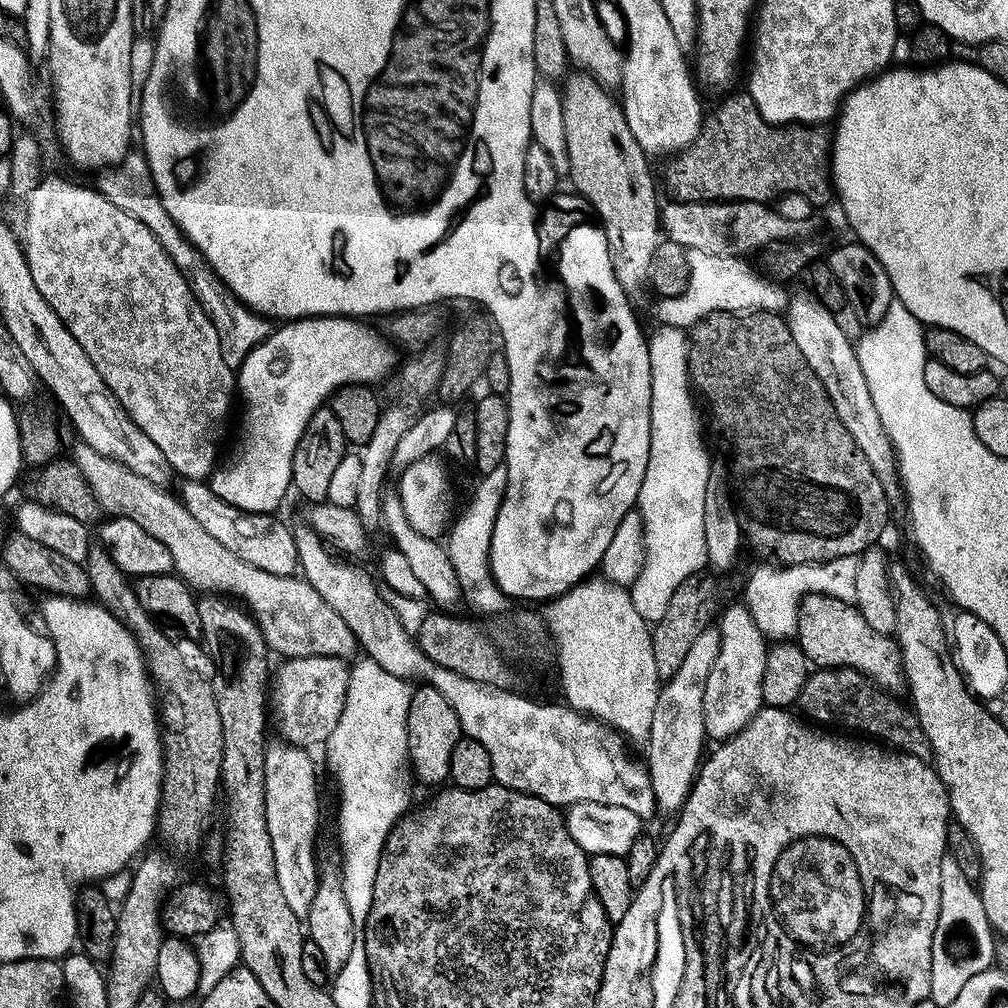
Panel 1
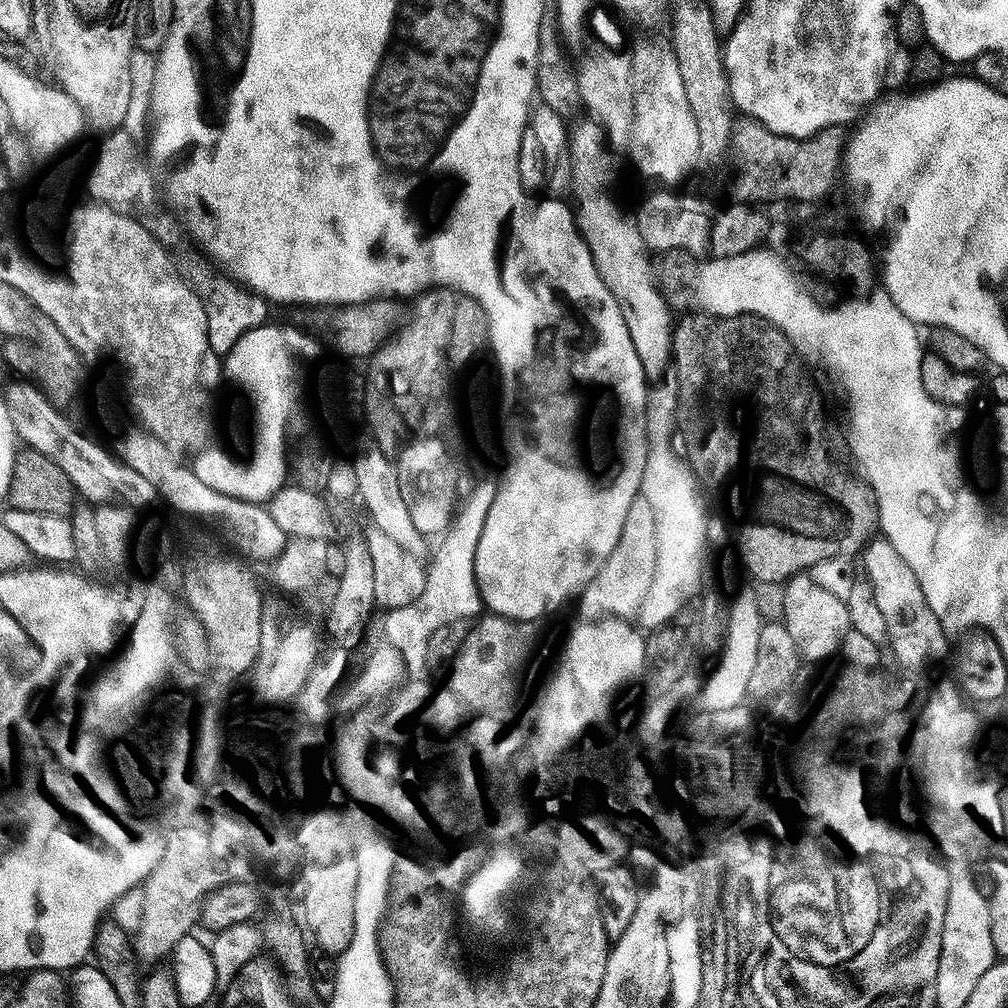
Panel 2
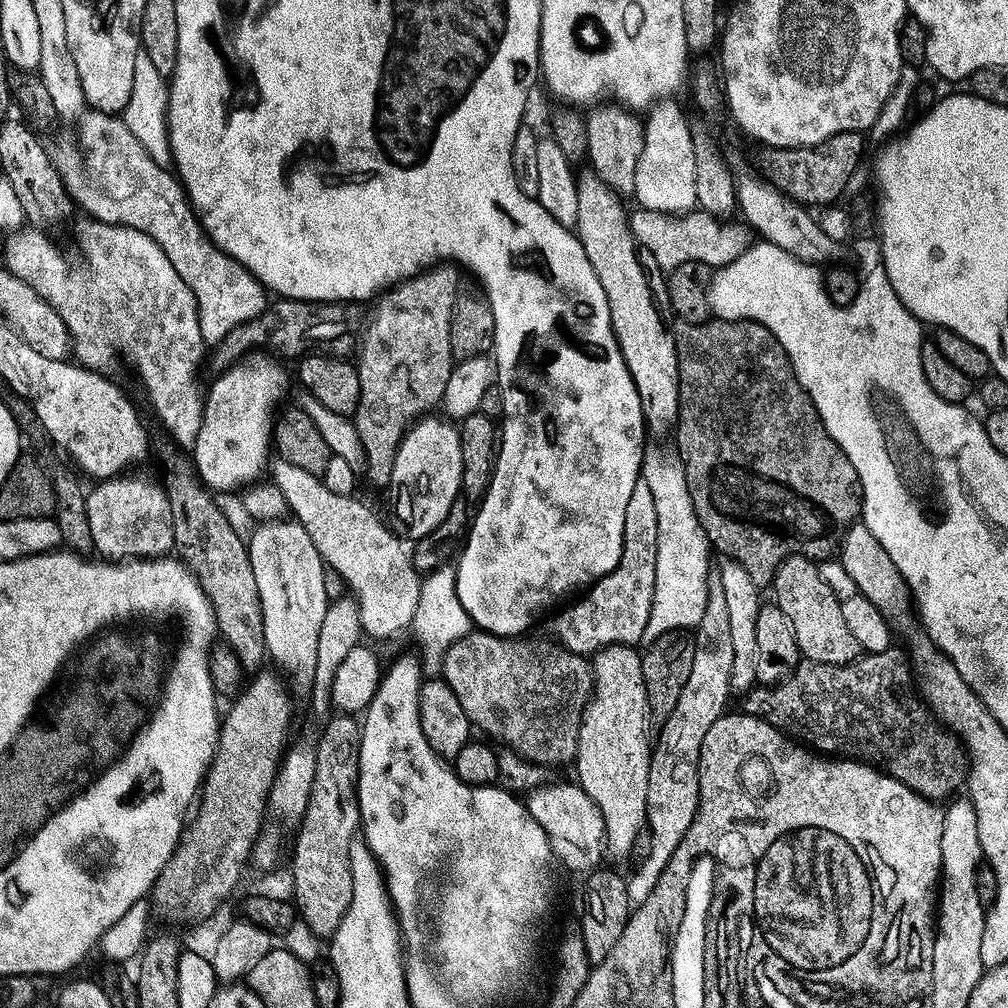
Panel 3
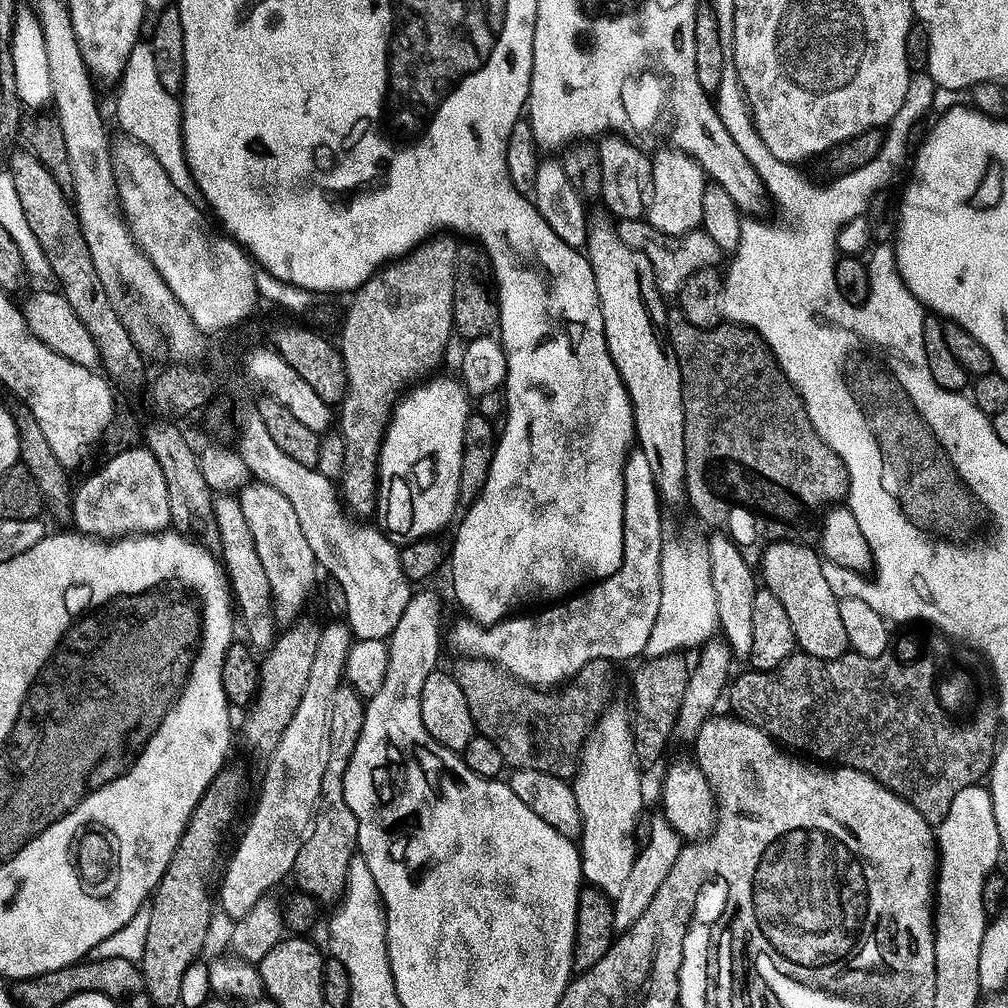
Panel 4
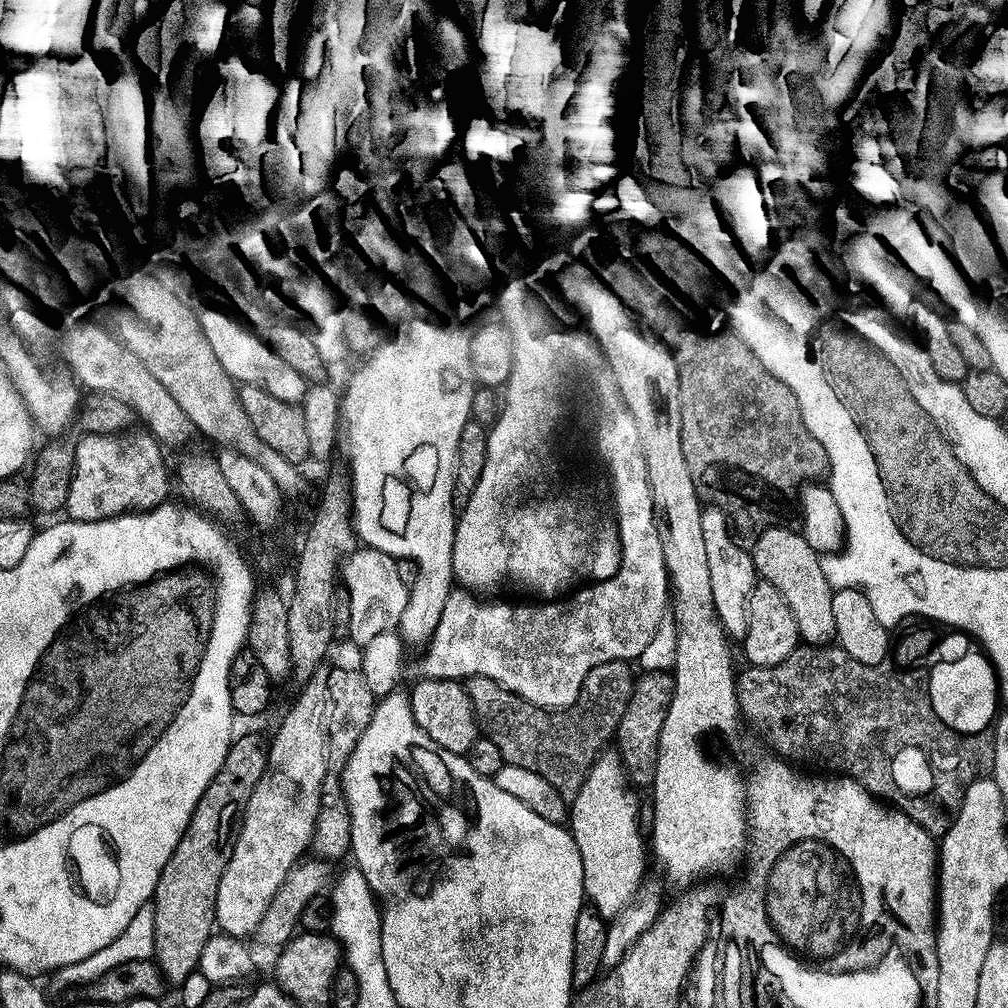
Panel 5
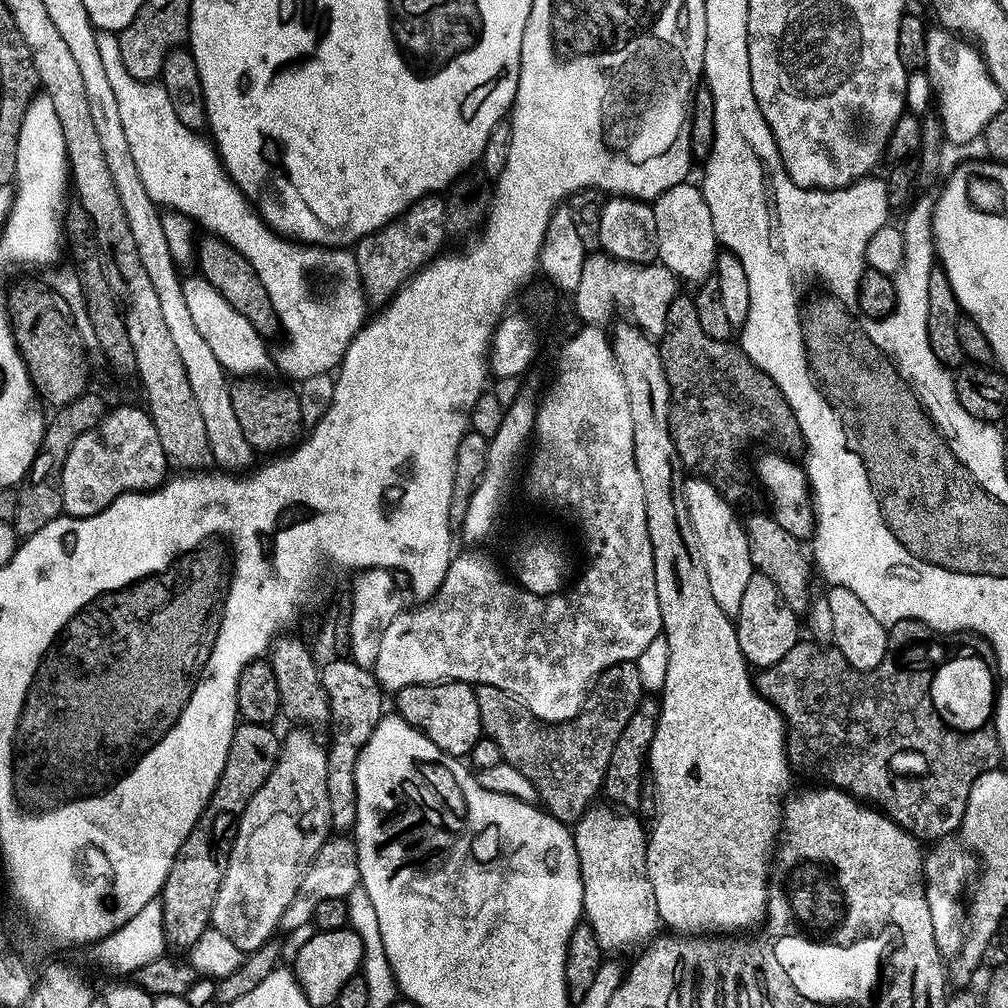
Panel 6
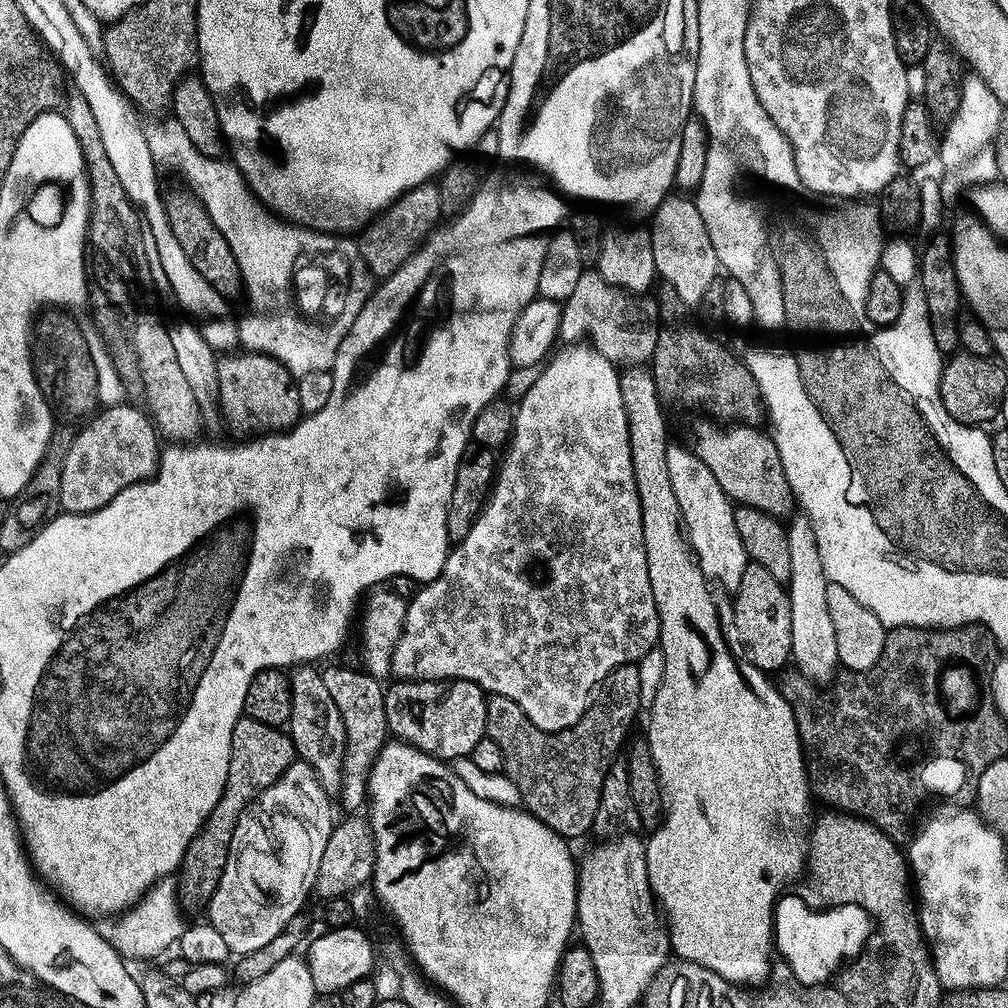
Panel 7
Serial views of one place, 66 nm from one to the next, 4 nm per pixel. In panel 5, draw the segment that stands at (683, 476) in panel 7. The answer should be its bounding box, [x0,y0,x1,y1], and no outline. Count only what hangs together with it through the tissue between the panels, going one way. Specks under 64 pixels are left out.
[702,506,758,641]

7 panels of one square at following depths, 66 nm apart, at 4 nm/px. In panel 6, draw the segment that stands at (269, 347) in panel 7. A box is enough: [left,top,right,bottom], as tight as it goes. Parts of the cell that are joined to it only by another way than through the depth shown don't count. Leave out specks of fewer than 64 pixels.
[96,30,366,382]

